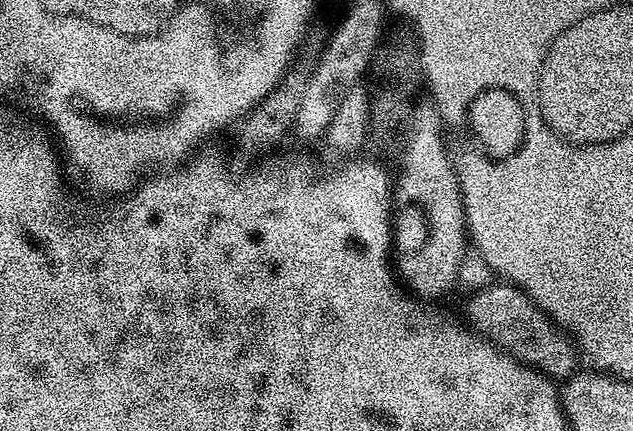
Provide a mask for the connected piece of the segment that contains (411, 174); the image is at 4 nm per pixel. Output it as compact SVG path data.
M418 102L413 108L412 123L413 128L407 131L412 142L401 176L401 227L391 231L391 247L393 251L401 247L401 266L395 269L400 282L405 282L418 300L430 301L447 294L461 275L465 243L467 247L465 202L454 160L451 155L449 159L445 139L441 136L441 114L432 102Z

